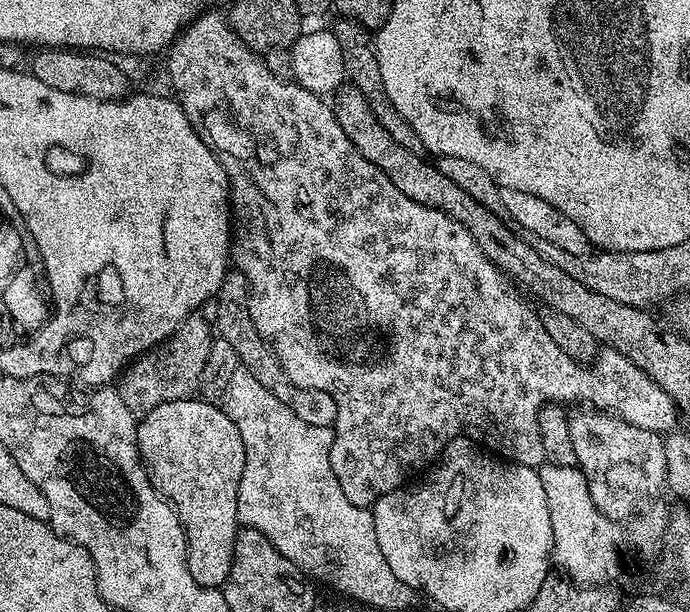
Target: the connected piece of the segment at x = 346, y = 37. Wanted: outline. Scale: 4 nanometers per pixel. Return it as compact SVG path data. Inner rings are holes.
M340 18L337 21L335 25L333 24L332 31L340 44L347 81L364 95L374 118L378 118L382 130L386 130L386 134L390 134L390 138L394 138L394 142L398 142L398 146L406 146L406 150L410 150L415 156L424 156L426 149L422 138L418 138L414 126L410 126L410 122L406 122L406 118L402 118L402 114L398 114L398 110L394 110L394 102L390 102L390 98L386 94L386 86L382 86L382 78L376 71L378 58L373 33L369 29L363 28L361 24L357 24L355 20Z

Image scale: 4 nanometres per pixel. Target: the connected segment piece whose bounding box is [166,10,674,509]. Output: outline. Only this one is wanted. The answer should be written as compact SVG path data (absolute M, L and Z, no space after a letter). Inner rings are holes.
M220 10L201 12L168 45L167 56L168 80L172 83L171 91L175 99L179 100L186 118L228 175L228 195L234 217L234 243L230 248L230 256L248 283L250 318L260 337L274 350L280 368L286 370L290 382L303 388L324 388L334 398L338 406L338 418L332 434L330 466L334 466L334 478L338 478L342 494L346 494L346 498L350 498L354 506L371 509L379 496L401 487L412 478L407 476L414 475L419 468L427 469L443 452L444 447L459 436L479 442L497 457L539 469L545 463L545 458L538 430L538 414L546 402L585 400L588 403L585 405L596 410L607 410L647 432L664 434L669 431L668 423L672 420L672 412L674 413L672 399L641 368L634 366L634 362L630 362L630 358L626 358L618 350L607 346L599 349L590 366L570 358L566 350L558 350L550 334L546 334L546 326L542 326L539 311L535 307L532 309L512 289L513 281L480 249L470 230L442 210L422 206L414 202L414 198L406 198L406 194L402 194L402 190L398 190L398 186L390 182L385 172L378 170L378 166L364 158L354 142L346 138L342 126L336 120L335 111L329 105L327 108L319 95L311 93L298 83L280 80L270 74L263 59L254 54L242 42L242 38L238 38L225 13L223 16Z

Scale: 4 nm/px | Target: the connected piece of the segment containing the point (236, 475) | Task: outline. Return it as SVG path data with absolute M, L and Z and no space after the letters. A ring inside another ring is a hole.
M189 398L187 400L175 400L174 402L162 402L162 406L154 406L136 425L138 434L138 450L140 459L144 461L144 469L148 471L150 482L156 487L157 492L176 509L181 526L184 527L184 537L188 543L188 565L190 574L194 577L194 582L203 588L220 588L226 582L230 574L230 566L234 558L234 542L236 534L241 527L238 518L238 486L242 482L242 470L246 466L246 450L242 446L242 434L238 434L238 426L230 422L228 415L224 413L223 407L210 404L206 400L199 398Z

